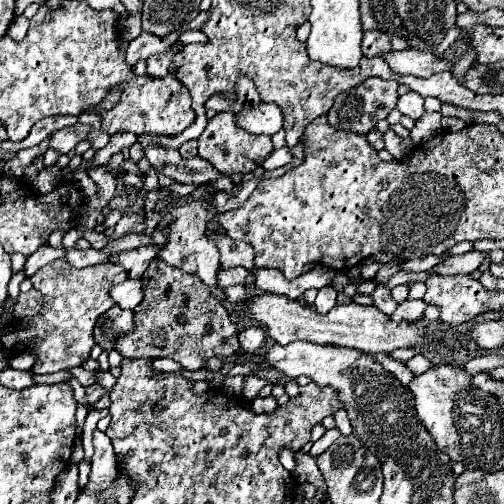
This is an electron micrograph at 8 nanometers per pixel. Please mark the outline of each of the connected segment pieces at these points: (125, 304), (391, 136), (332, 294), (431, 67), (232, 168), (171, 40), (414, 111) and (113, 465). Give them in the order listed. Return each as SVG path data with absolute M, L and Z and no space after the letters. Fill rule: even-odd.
M125 280L111 288L111 298L125 310L133 310L143 300L141 280Z
M387 130L385 132L385 148L387 152L395 158L395 160L403 160L403 158L409 158L411 150L401 150L401 138L393 132L393 130Z
M325 286L325 288L319 290L317 300L315 300L313 306L317 308L317 312L325 314L325 312L329 312L335 304L337 304L337 288L335 288L335 286Z
M415 48L389 52L389 56L383 56L383 58L395 74L411 74L419 78L429 78L437 72L445 72L453 68L453 62L439 58L433 52L421 52Z
M219 112L213 120L209 120L205 132L199 136L199 156L207 162L211 162L223 176L233 176L235 172L253 172L261 162L271 154L273 144L269 136L257 136L243 132L237 128L237 122L233 120L235 112Z
M141 32L139 38L135 38L129 48L127 48L127 64L133 66L137 64L139 60L147 60L149 56L153 54L159 54L159 52L165 52L169 46L173 46L175 42L179 40L179 32L173 32L173 36L165 36L165 40L157 40L153 36L147 36L147 32Z
M407 92L405 96L399 98L397 102L397 110L401 110L405 116L413 118L413 120L419 120L423 114L425 114L425 108L423 108L423 96L417 96L417 92Z
M99 430L93 432L93 446L95 446L95 454L91 458L91 474L85 492L97 496L99 492L107 490L117 478L117 458L109 436Z

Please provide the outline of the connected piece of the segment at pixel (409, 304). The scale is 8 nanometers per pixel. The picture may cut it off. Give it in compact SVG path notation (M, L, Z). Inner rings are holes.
M405 300L397 306L397 310L389 316L393 322L417 322L427 308L425 300Z

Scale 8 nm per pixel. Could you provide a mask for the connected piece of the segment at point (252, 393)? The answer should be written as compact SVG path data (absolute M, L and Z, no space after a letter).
M247 376L245 378L245 388L243 388L243 396L249 400L249 398L255 398L257 396L257 392L265 386L265 384L269 384L267 380L263 380L263 378L257 378L257 376Z

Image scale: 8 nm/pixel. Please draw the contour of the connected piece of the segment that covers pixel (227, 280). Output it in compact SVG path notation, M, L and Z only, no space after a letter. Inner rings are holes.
M219 268L217 272L217 284L221 288L227 288L231 284L243 284L249 278L249 272L245 268Z

